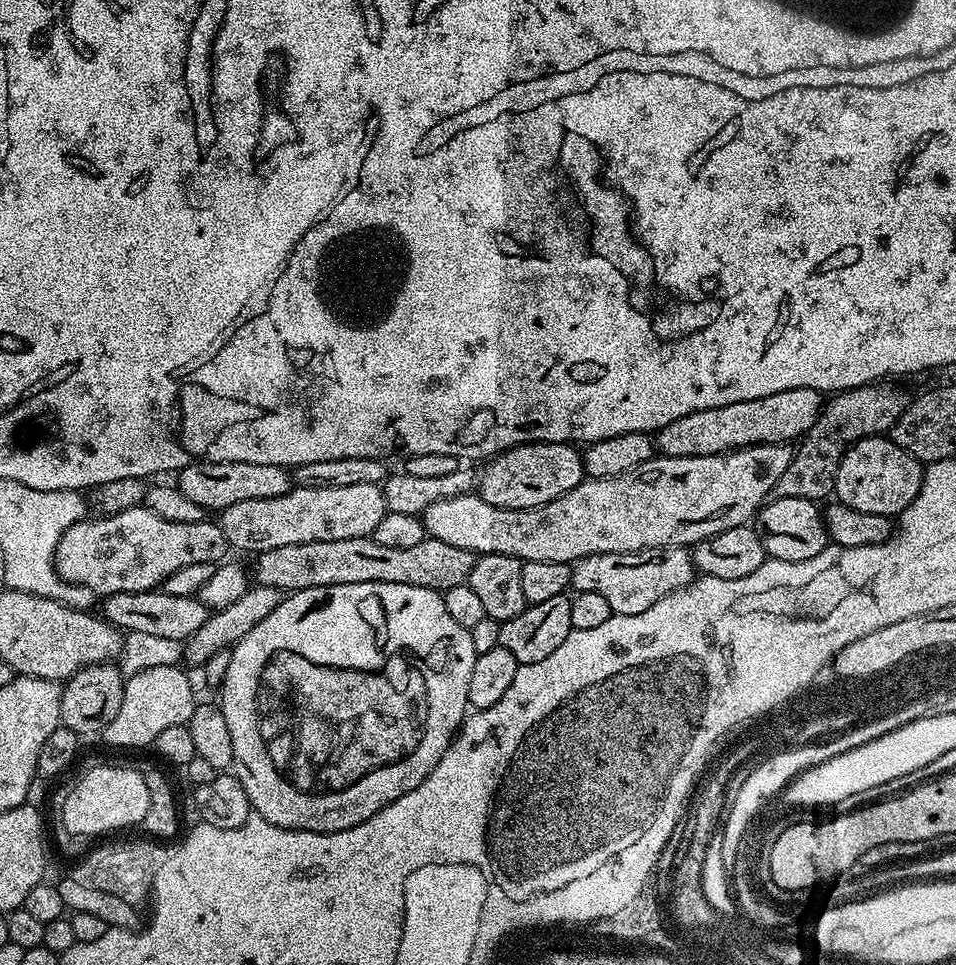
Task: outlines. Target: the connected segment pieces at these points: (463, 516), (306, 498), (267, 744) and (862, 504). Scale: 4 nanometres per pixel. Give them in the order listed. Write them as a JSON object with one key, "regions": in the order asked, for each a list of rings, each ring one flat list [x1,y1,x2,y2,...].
{"regions":[[[791,443,787,444,754,444,750,448,738,448,735,452,722,452,719,456,699,456,698,458,674,458,673,456,653,455,652,459,642,462,634,470,626,474,618,474,614,478,598,478,593,480,586,478,574,490,546,502,542,506,533,508,503,508,502,506,490,506,479,494,469,494,467,496,455,496,454,498,442,498,438,502,433,502,431,506,426,506,422,514,424,531,429,537,438,542,446,542,450,546,459,546,462,550,470,550,481,556,490,554,506,554,510,558,518,558,522,562,562,562,572,564,581,560,583,556,590,554,606,554,607,552,641,552,644,548,671,548,673,546,691,546,718,534,722,530,730,530,734,526,748,524,755,517,756,513,764,507,766,501,771,497,774,490,774,482,782,478,782,473,786,471,786,466,790,466,792,453,794,451]],[[378,484,325,488,294,486,278,498,250,498,246,502,234,502,234,506,226,506,219,513,218,523,222,534,226,534,229,549,259,554,274,550,274,546,298,546,298,542,338,542,338,538,371,537,374,526,382,522,385,511,384,489]],[[358,582,357,584,339,584,338,586,318,586,317,588,307,588,301,592,285,595,280,604,274,606,274,610,270,610,270,614,266,614,266,618,262,618,262,622,258,622,258,626,254,626,254,630,250,630,250,634,246,634,246,638,242,638,234,645,231,653,230,670,226,670,226,678,218,689,218,695,220,695,218,706,226,718,226,727,230,730,230,742,234,746,231,771,234,773,236,781,242,786,242,790,246,790,248,800,252,804,252,812,255,815,266,818,270,823,276,824,280,828,293,828,303,832,350,830,350,826,358,826,362,822,366,822,366,818,378,814,378,810,390,806,390,802,402,798,402,794,410,794,410,790,414,790,414,786,418,786,425,780,430,774,430,770,434,770,434,766,438,766,438,758,442,758,442,754,447,750,452,737,460,731,460,725,466,719,466,713,470,708,468,703,470,674,474,670,474,662,477,657,471,631,458,626,458,622,454,622,454,618,446,610,446,602,441,593,422,586,402,586,401,584,387,584,386,582]],[[887,435,871,436,859,440,857,444,846,450,838,466,834,496,839,503,850,506,854,510,866,510,866,514,882,514,896,518,912,505,914,498,918,498,918,492,922,490,924,481,924,469,925,465,910,454,906,454,906,450,902,450,902,446,895,444]]]}

